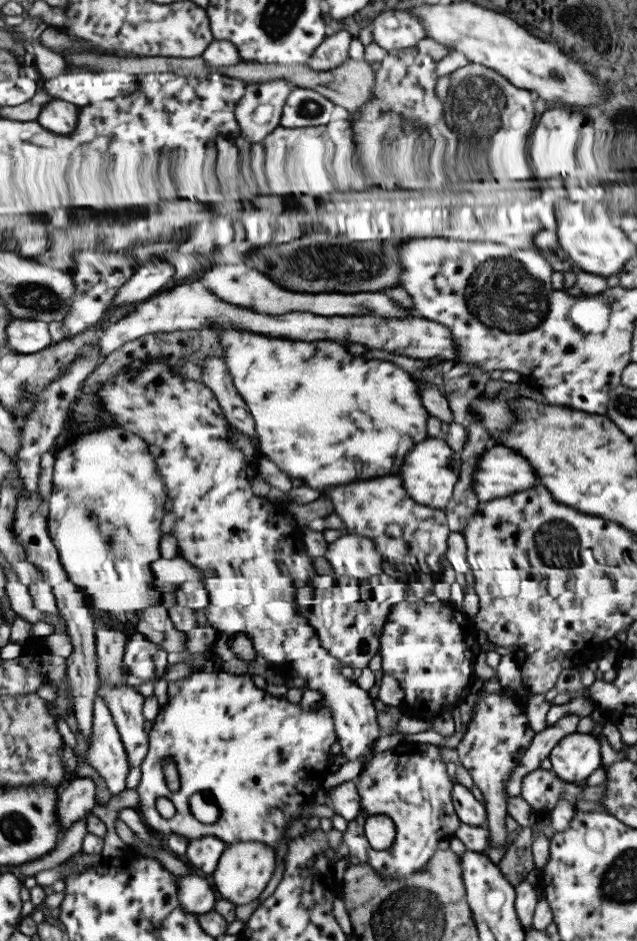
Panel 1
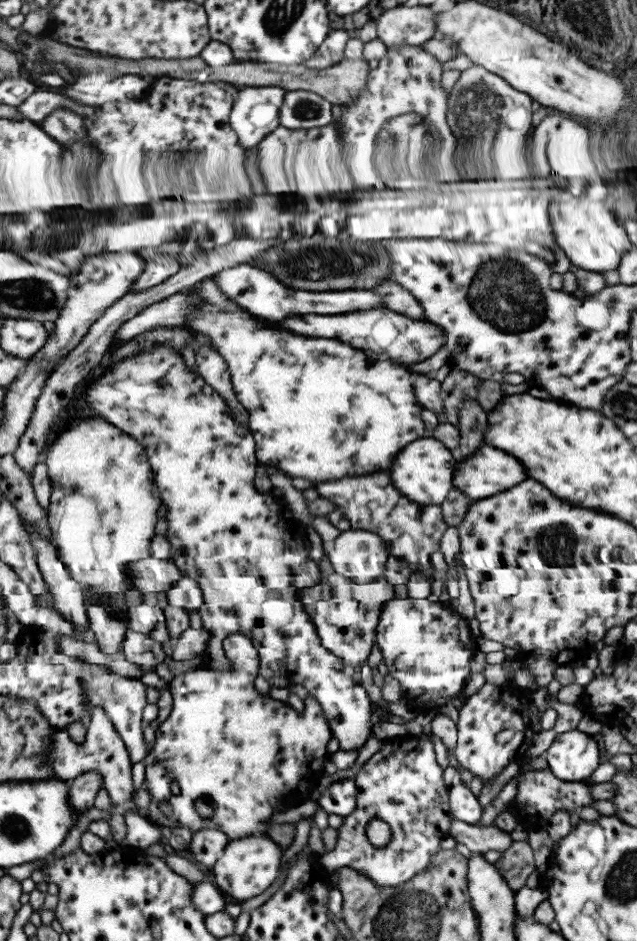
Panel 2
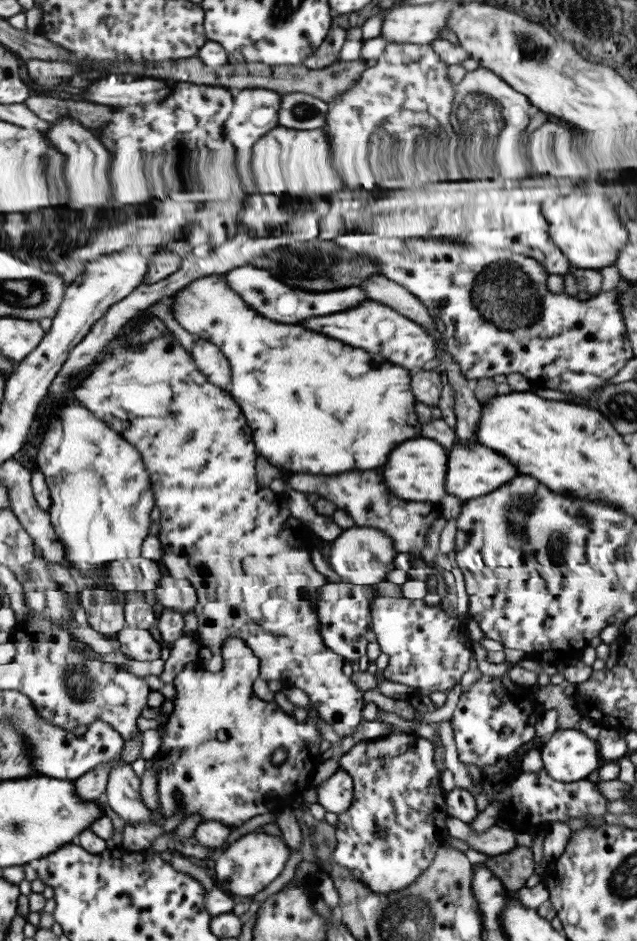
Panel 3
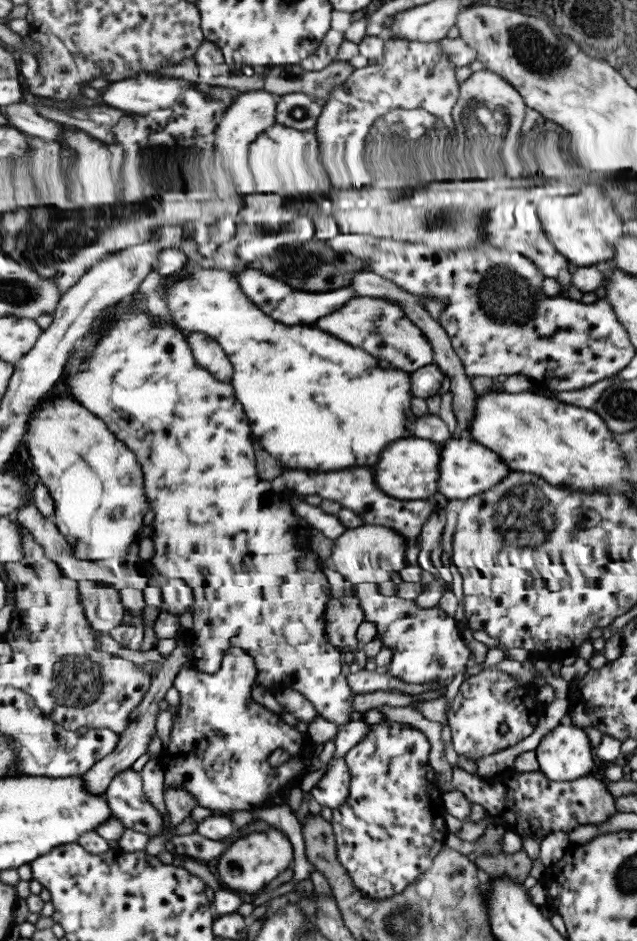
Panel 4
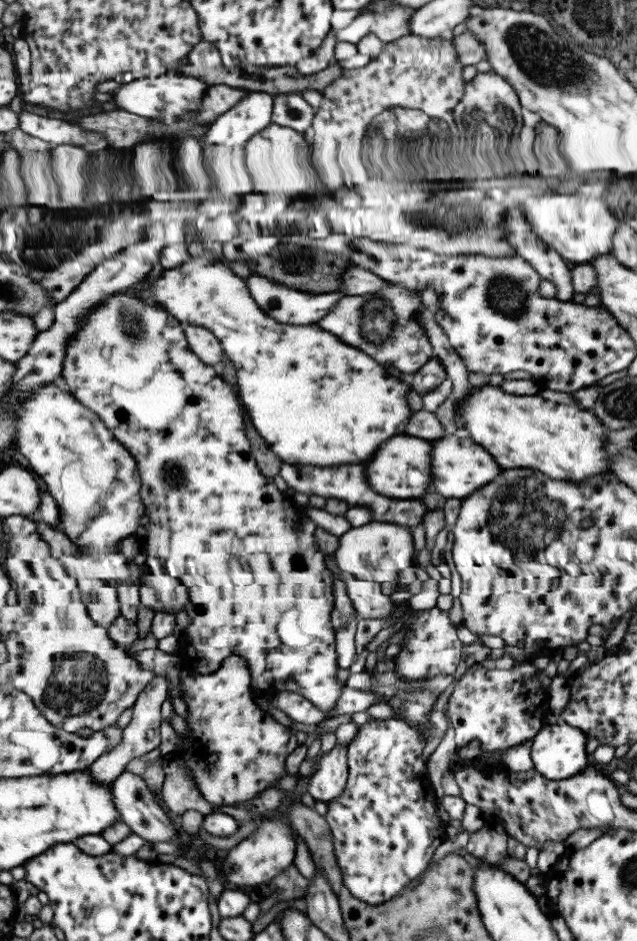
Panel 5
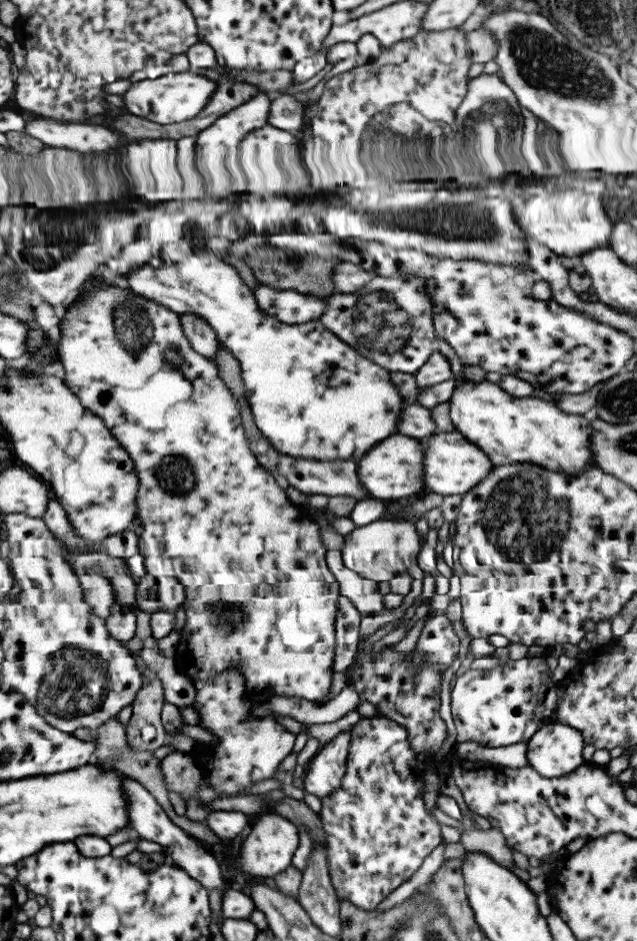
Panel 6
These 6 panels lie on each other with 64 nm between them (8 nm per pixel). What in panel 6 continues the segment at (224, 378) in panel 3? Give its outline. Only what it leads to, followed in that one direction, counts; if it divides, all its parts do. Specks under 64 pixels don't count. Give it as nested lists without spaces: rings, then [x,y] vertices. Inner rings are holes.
[[[181,314],[178,318],[189,346],[203,358],[213,361],[219,343],[213,328],[203,318],[191,314]]]

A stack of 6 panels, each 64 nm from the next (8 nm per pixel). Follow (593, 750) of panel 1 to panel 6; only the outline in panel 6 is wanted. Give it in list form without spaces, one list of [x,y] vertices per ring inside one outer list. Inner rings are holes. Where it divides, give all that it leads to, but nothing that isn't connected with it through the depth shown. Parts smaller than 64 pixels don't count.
[[[557,721],[539,728],[526,743],[528,766],[543,778],[560,778],[584,765],[581,734]]]

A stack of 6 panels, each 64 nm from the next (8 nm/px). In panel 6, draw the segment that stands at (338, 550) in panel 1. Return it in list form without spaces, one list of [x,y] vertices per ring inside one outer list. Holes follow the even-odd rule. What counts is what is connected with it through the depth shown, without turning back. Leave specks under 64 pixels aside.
[[[379,518],[355,527],[348,535],[344,536],[340,546],[341,562],[345,568],[353,570],[357,576],[376,583],[386,584],[395,575],[406,572],[411,566],[417,565],[416,557],[421,549],[421,537],[415,530],[413,521],[389,521]]]

